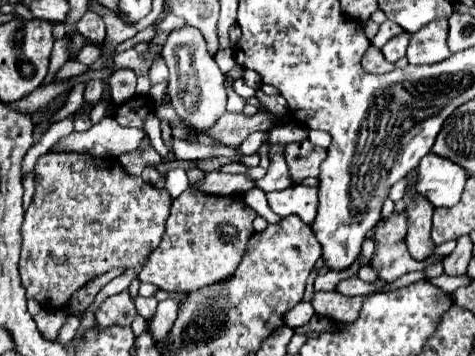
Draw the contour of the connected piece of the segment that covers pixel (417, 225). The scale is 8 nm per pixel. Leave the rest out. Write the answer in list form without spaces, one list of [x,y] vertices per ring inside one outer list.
[[[405,194],[403,200],[407,202],[407,214],[409,214],[407,248],[415,260],[425,260],[435,250],[435,244],[431,242],[433,206],[421,194],[417,194],[415,198],[409,198],[409,194]]]

